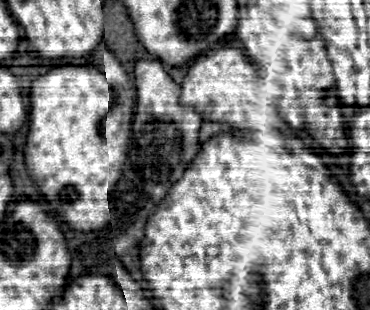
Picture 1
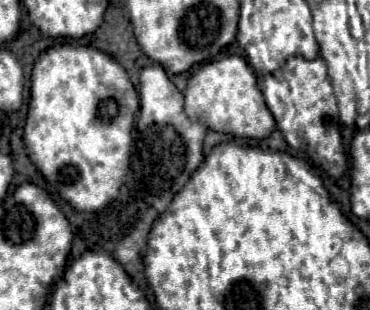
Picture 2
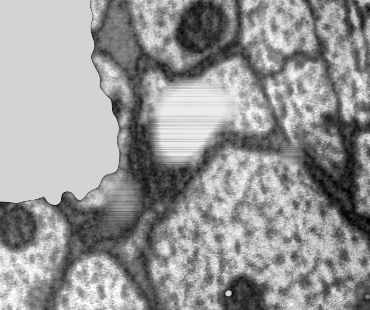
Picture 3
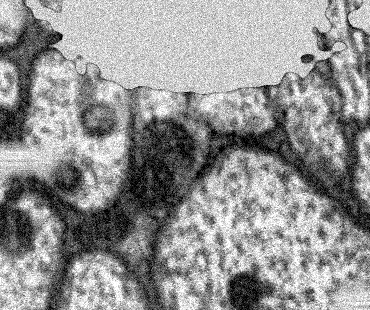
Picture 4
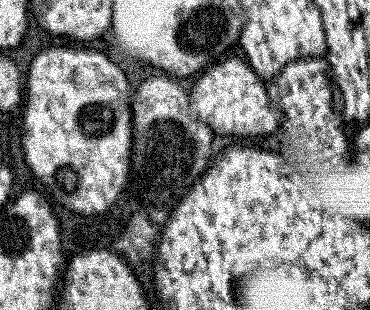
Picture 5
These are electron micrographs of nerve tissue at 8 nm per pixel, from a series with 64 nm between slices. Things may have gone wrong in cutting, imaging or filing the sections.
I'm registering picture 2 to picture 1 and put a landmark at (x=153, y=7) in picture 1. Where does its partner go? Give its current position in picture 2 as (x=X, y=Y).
(x=155, y=15)

